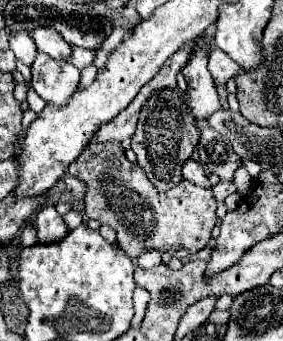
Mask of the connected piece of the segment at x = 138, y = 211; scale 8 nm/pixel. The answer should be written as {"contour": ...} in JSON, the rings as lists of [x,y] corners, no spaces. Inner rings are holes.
{"contour":[[[90,142],[70,164],[68,174],[88,184],[86,218],[108,224],[118,234],[118,246],[130,258],[138,258],[146,248],[170,252],[178,258],[198,254],[210,242],[216,220],[216,200],[212,188],[198,188],[182,180],[176,190],[158,194],[142,168],[124,156],[120,142]]]}

